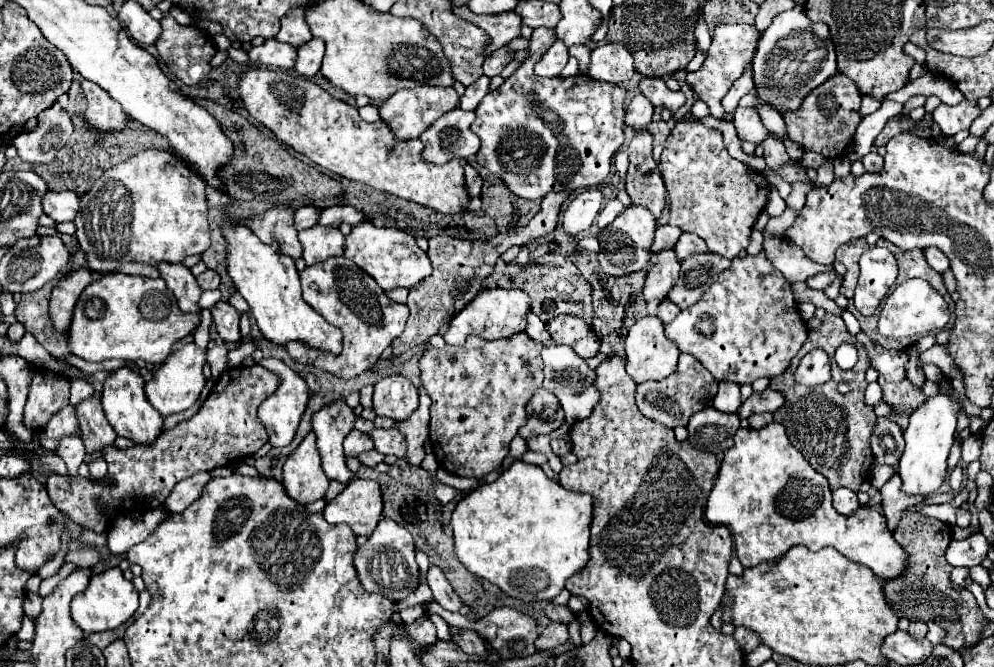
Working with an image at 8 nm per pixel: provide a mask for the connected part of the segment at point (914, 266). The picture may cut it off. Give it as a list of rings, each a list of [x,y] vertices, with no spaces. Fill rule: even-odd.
[[[880,239],[876,245],[886,247],[895,254],[897,264],[899,264],[899,276],[897,276],[897,280],[899,280],[899,282],[905,282],[905,280],[911,280],[911,278],[923,278],[923,280],[927,280],[927,282],[929,282],[929,284],[931,284],[931,286],[933,286],[933,288],[935,288],[935,290],[937,290],[937,292],[947,300],[951,314],[950,320],[945,326],[945,329],[949,330],[953,328],[956,320],[954,313],[955,302],[952,300],[951,296],[949,296],[949,292],[945,290],[941,274],[939,274],[939,272],[935,272],[935,270],[927,264],[927,260],[925,260],[923,252],[921,252],[921,250],[901,252],[899,248],[895,248],[894,244],[884,239]]]

